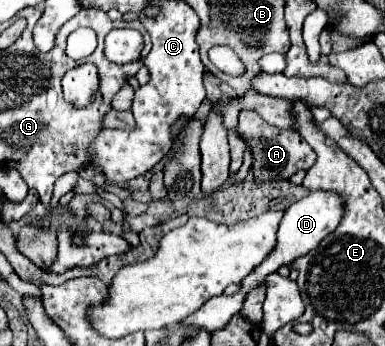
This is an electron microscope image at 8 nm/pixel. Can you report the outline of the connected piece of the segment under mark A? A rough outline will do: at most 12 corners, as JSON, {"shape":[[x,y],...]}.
{"shape":[[239,113],[259,181],[289,179],[315,163],[297,131]]}

